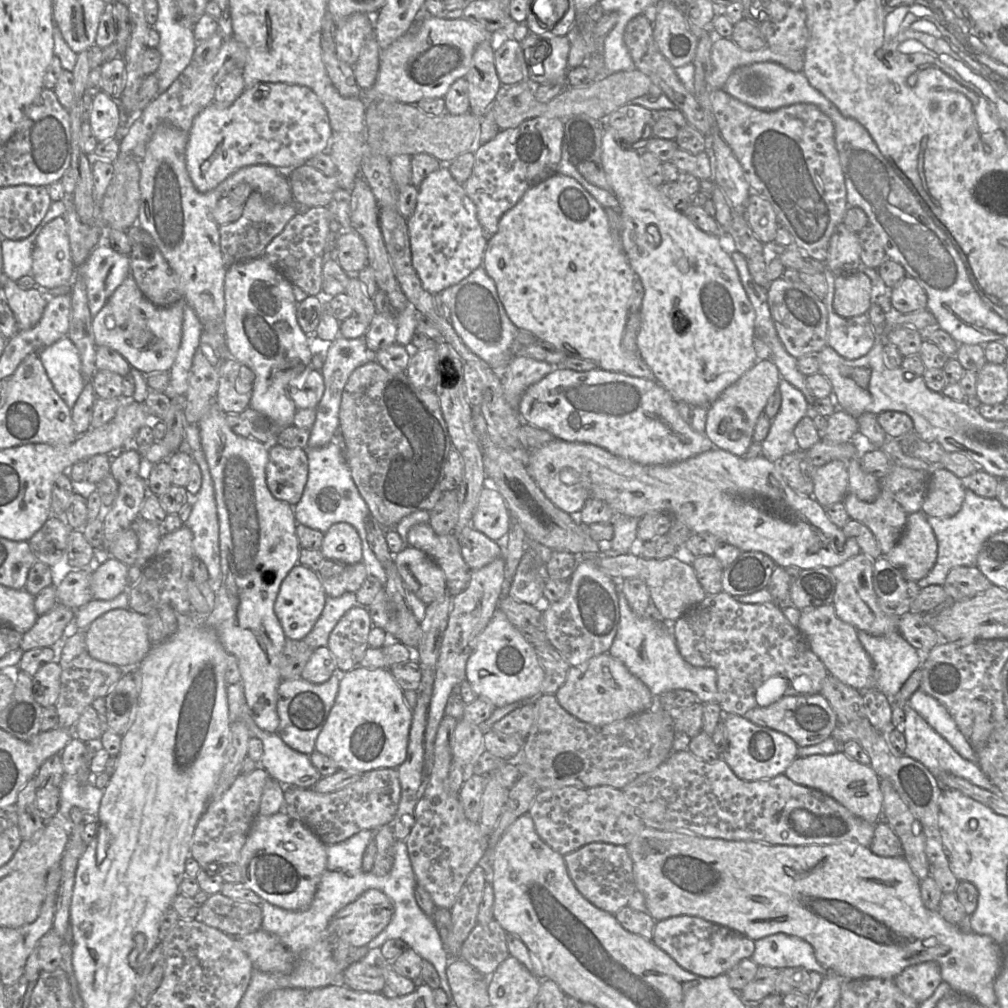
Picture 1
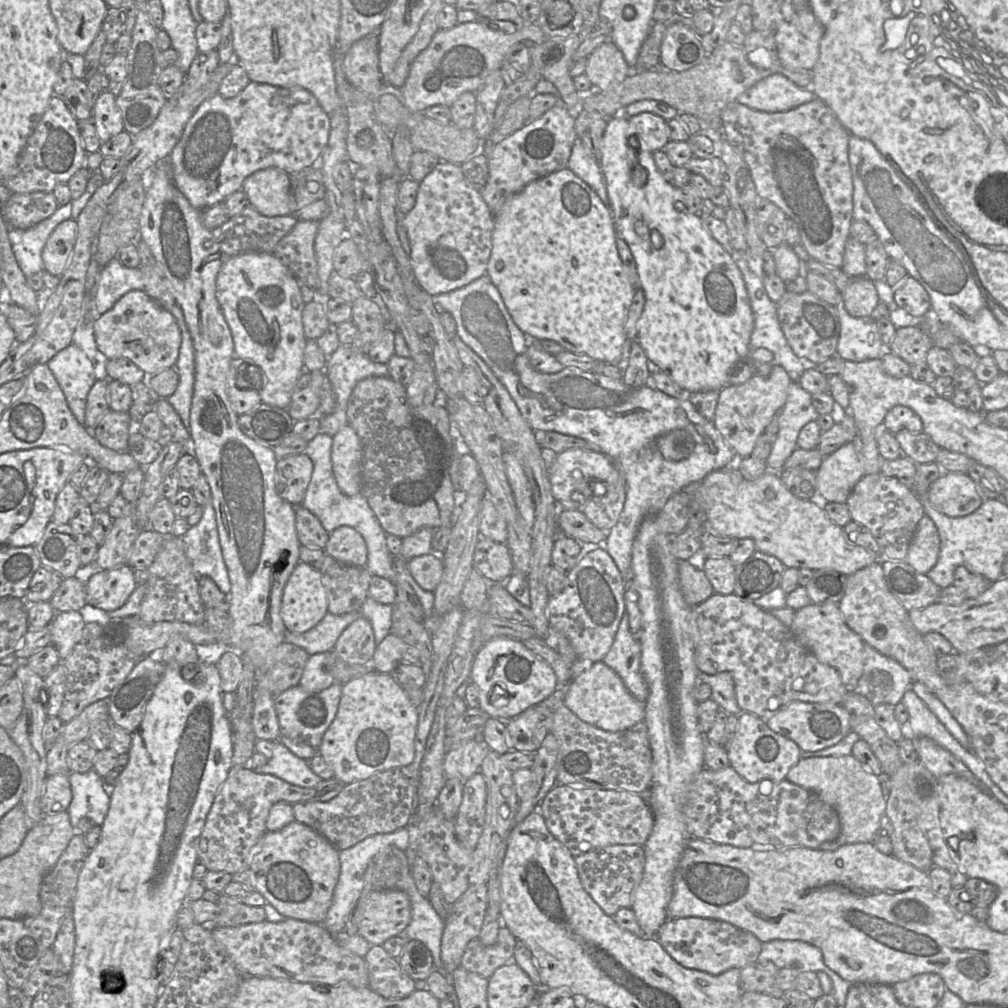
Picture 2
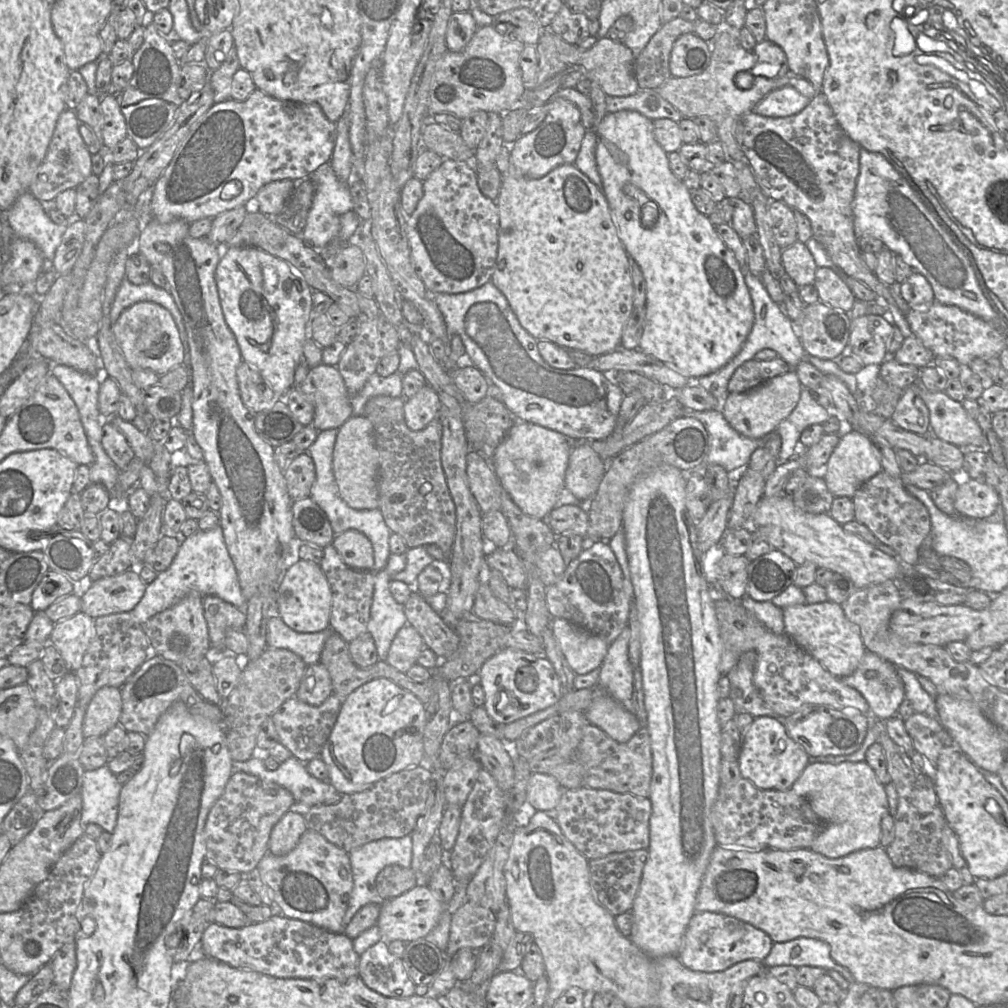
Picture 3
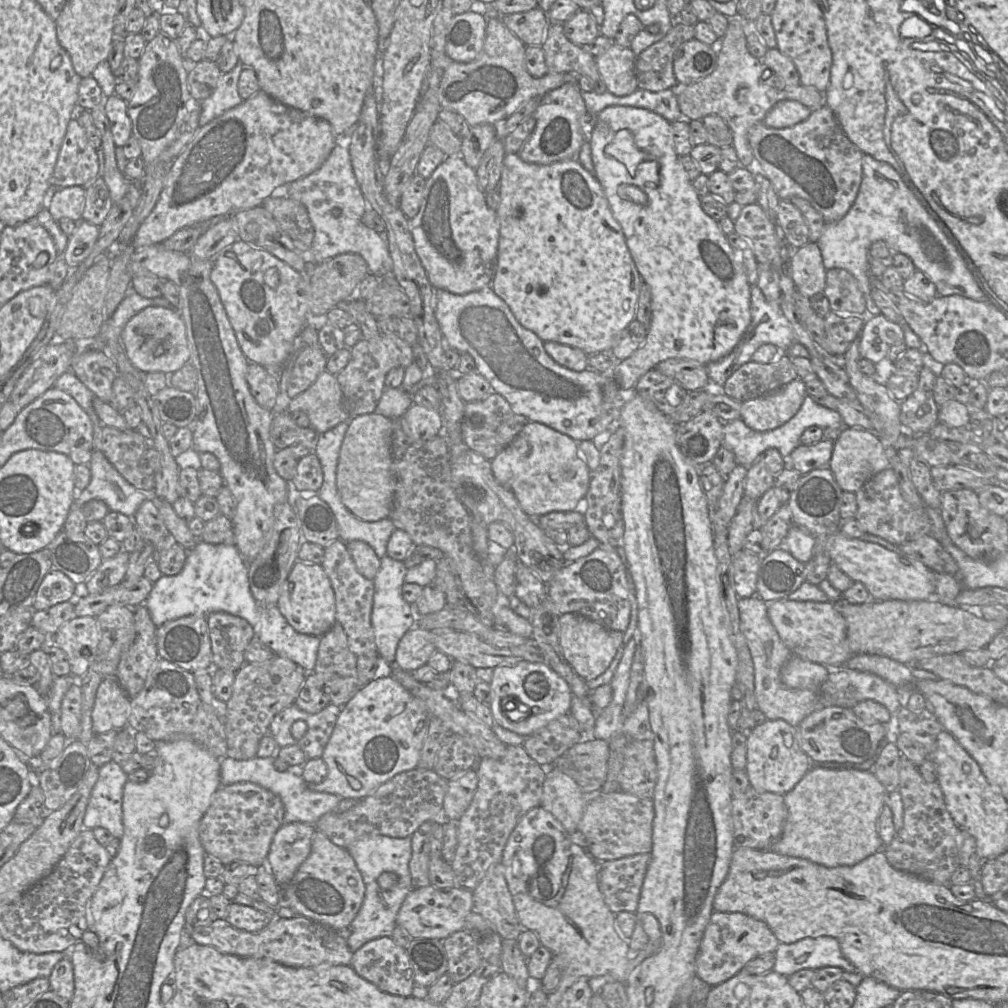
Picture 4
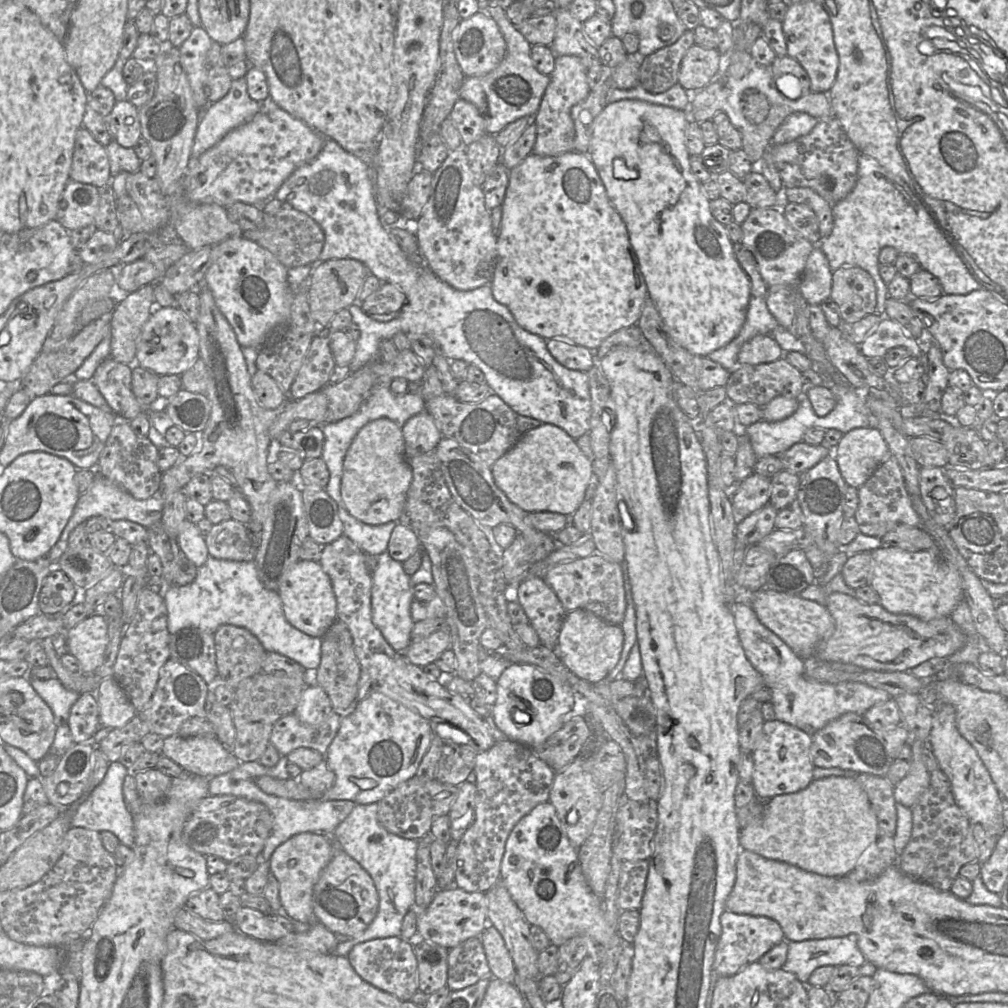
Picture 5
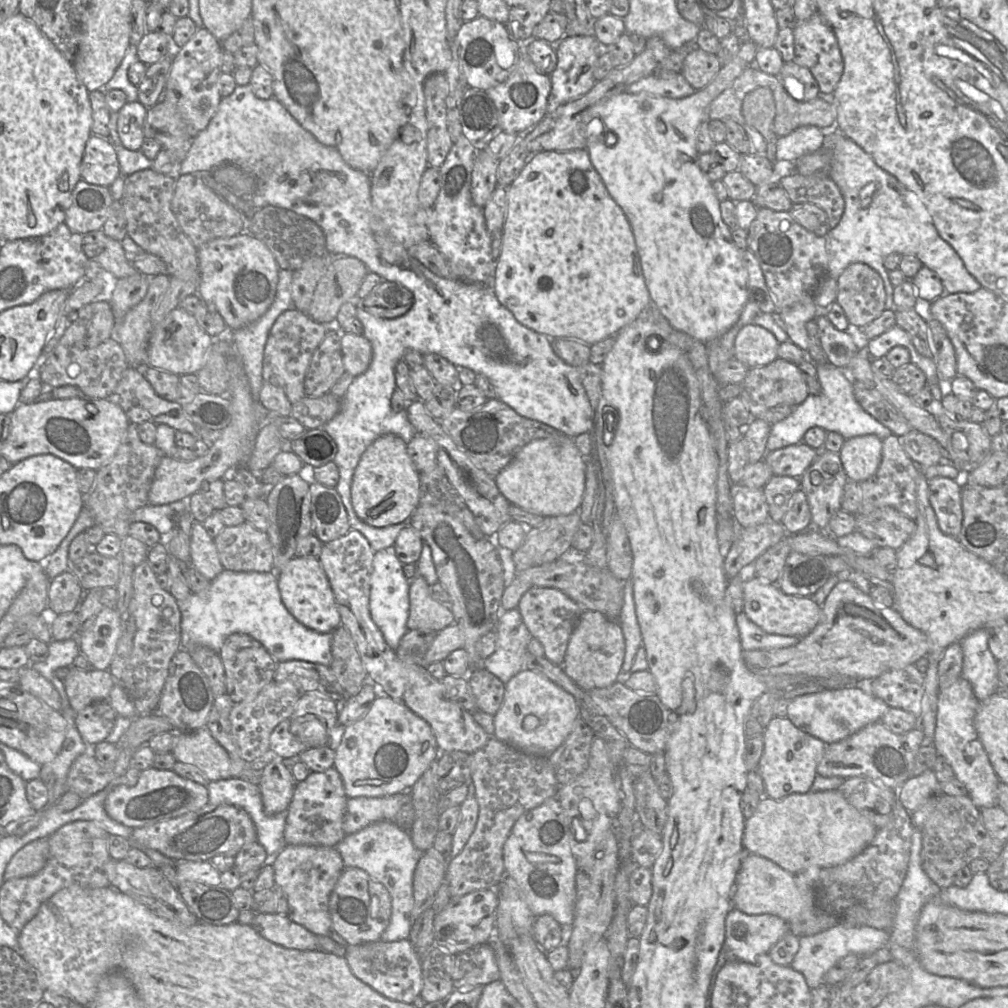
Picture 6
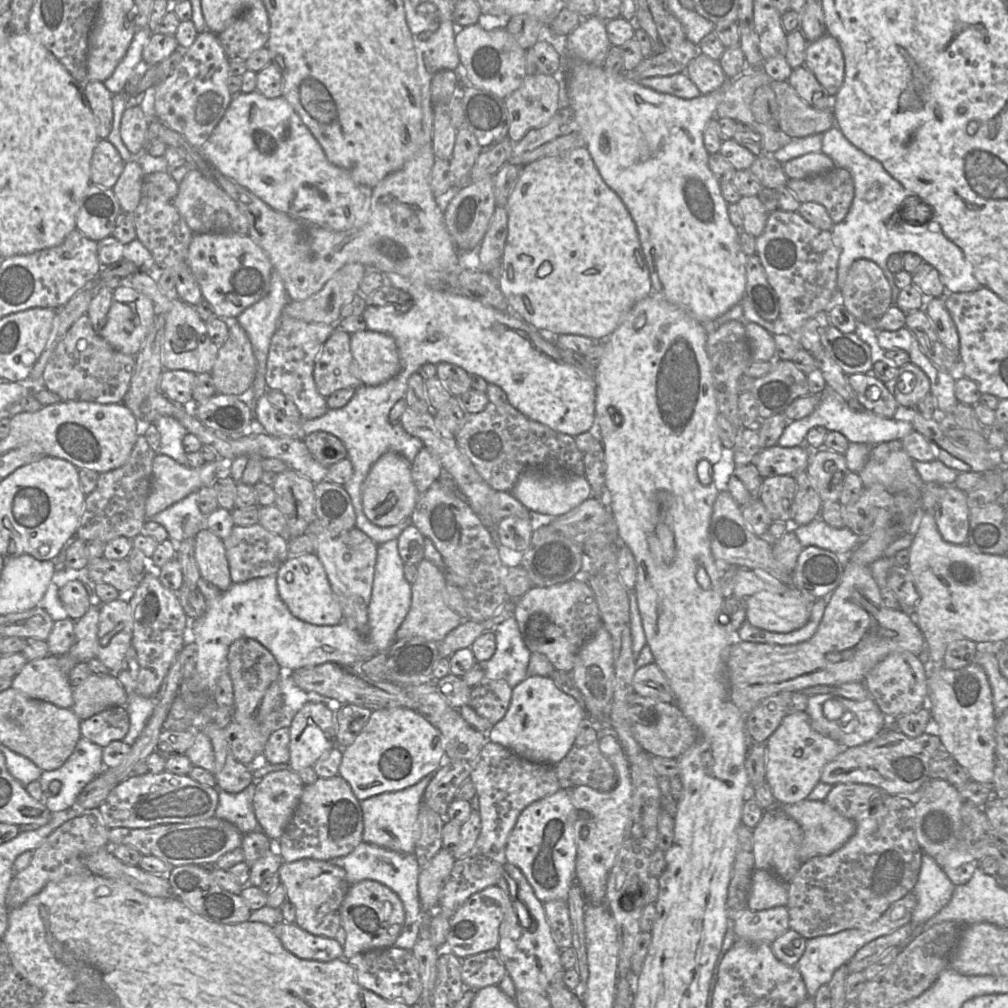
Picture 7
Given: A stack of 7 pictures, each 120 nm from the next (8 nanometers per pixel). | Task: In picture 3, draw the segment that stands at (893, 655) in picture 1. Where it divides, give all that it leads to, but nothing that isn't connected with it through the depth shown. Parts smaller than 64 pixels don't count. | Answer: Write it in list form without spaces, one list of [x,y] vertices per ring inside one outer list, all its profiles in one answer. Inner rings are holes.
[[[866,651],[856,670],[842,681],[866,700],[870,716],[885,721],[897,714],[905,699],[897,667],[875,653]]]

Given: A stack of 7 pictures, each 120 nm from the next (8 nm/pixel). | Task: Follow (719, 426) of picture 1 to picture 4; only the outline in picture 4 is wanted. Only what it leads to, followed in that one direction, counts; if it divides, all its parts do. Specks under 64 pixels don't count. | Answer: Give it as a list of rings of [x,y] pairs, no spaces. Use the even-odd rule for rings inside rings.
[[[800,378],[776,391],[741,403],[741,419],[751,429],[764,432],[787,423],[800,409],[807,395]]]

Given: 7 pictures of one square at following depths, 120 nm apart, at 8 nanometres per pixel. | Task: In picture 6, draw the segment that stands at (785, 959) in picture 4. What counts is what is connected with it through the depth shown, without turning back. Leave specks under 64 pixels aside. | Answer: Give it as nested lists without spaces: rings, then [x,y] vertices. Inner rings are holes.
[[[839,921],[832,928],[812,936],[799,937],[799,950],[790,967],[800,972],[810,990],[825,984],[824,978],[830,968],[849,954],[865,957],[878,949],[887,946],[889,931],[876,929],[870,926],[846,925]]]

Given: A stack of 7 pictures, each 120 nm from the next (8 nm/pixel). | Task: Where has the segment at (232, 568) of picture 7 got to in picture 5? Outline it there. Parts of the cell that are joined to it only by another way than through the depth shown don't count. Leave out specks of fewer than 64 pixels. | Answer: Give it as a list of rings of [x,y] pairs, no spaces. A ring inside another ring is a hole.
[[[236,520],[214,524],[205,536],[210,557],[231,561],[254,561],[259,548],[259,537]]]

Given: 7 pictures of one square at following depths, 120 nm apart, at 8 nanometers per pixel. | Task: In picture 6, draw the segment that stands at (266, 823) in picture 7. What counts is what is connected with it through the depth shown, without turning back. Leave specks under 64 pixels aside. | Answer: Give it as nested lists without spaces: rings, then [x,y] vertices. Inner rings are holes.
[[[271,755],[258,783],[265,814],[270,816],[288,810],[295,785],[291,769],[282,763],[282,758]]]

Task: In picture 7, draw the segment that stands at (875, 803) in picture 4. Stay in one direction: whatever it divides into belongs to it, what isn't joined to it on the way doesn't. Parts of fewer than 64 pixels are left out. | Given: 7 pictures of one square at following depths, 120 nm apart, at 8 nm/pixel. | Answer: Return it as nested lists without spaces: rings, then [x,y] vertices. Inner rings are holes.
[[[804,799],[794,804],[783,804],[780,806],[788,816],[800,825],[803,831],[803,840],[799,850],[801,863],[815,856],[829,855],[835,852],[855,833],[855,821],[844,817],[825,801]]]

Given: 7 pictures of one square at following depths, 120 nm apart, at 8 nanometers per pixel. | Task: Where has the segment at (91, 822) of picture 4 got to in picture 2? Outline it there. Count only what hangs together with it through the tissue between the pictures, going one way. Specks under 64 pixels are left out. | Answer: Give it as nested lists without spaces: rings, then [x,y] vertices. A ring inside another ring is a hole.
[[[93,769],[85,772],[69,772],[72,801],[67,809],[70,823],[77,828],[82,818],[102,826],[110,805],[110,789]]]

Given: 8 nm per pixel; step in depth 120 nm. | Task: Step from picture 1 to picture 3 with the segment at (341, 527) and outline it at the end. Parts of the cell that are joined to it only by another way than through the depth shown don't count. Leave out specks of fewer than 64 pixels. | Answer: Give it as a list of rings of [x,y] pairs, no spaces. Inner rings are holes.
[[[349,529],[335,536],[332,545],[346,565],[355,570],[374,568],[374,550],[371,541],[360,531]]]

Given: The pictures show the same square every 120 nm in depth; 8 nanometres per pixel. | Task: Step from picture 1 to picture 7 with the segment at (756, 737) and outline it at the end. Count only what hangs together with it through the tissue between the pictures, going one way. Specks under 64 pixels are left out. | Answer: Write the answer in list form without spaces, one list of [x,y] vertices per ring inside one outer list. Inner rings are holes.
[[[805,711],[788,713],[765,745],[765,780],[779,805],[794,804],[807,799],[820,781],[824,766],[835,759],[843,749],[837,741],[815,731]]]

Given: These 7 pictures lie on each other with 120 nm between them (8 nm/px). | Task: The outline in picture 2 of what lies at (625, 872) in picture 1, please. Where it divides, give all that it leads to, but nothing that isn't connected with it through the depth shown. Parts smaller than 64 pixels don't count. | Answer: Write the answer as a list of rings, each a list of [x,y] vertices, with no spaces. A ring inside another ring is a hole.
[[[610,845],[574,857],[583,888],[609,916],[621,908],[631,908],[634,892],[641,880],[644,849],[641,845]]]

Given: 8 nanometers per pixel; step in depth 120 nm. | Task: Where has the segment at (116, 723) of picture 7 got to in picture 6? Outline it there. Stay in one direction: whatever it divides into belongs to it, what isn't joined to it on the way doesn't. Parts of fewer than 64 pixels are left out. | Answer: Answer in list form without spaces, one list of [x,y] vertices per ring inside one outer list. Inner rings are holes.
[[[96,701],[76,713],[75,725],[83,741],[92,747],[105,741],[117,717],[117,713],[107,701]]]

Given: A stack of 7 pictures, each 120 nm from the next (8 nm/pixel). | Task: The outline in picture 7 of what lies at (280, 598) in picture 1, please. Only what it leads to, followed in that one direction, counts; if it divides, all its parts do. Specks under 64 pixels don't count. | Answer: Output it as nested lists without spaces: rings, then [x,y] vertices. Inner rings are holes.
[[[315,553],[290,555],[278,570],[276,580],[281,599],[296,618],[320,626],[333,626],[342,622],[341,605]]]

